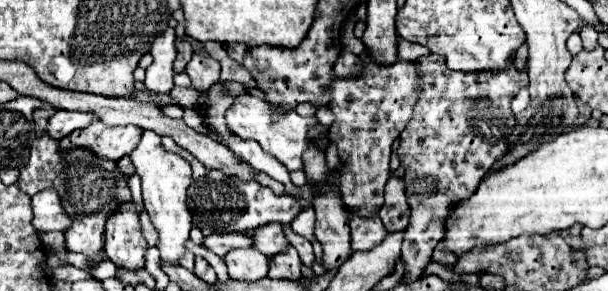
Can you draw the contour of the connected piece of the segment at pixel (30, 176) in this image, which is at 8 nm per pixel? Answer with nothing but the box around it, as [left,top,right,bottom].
[17,134,131,258]

